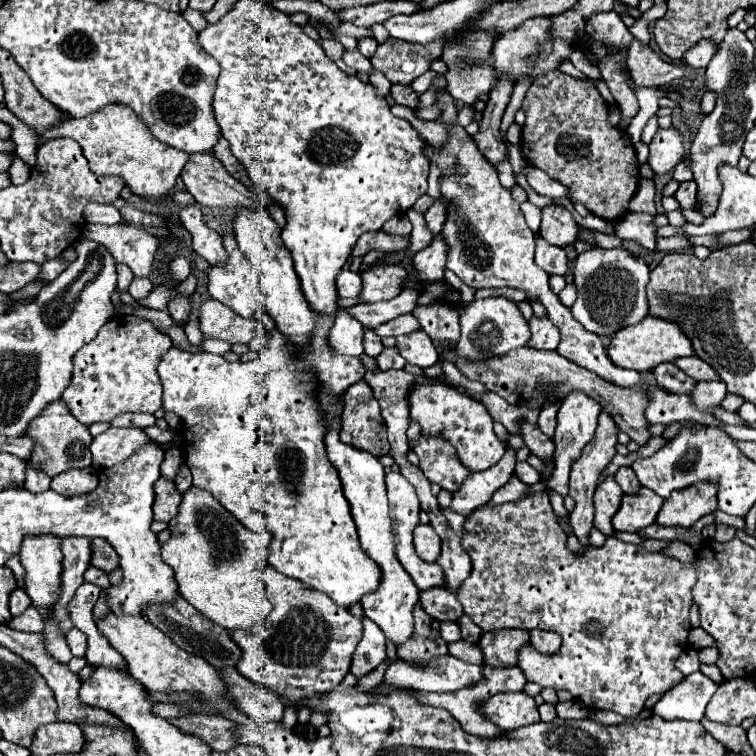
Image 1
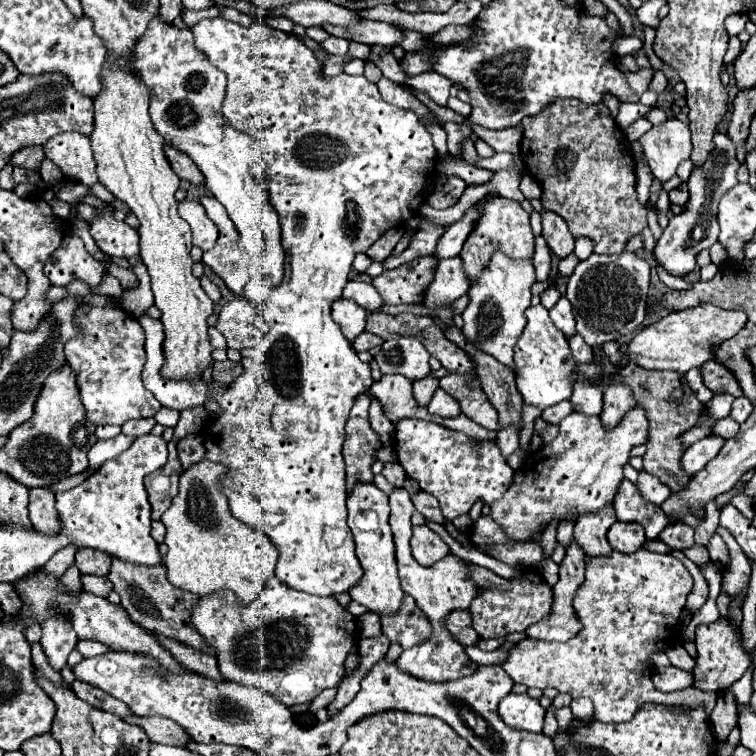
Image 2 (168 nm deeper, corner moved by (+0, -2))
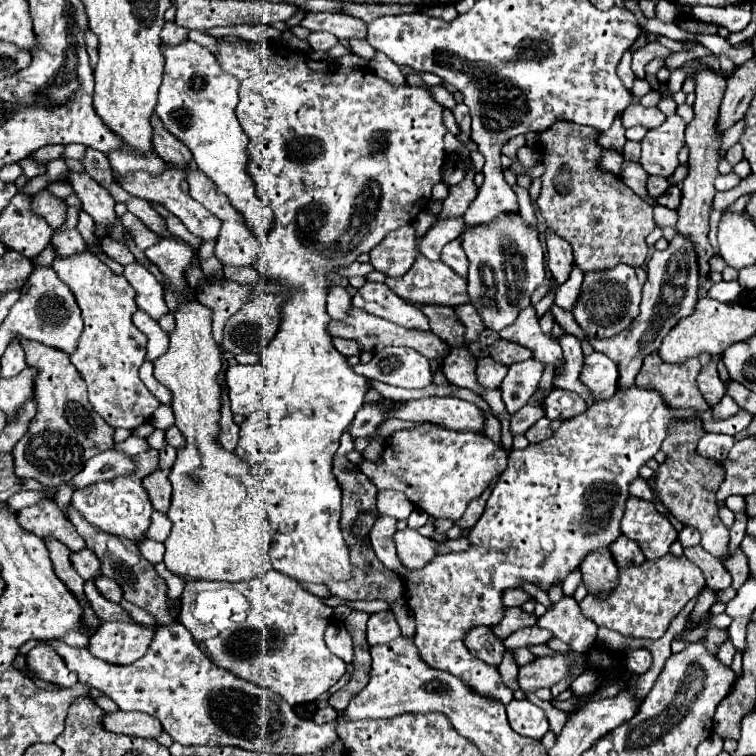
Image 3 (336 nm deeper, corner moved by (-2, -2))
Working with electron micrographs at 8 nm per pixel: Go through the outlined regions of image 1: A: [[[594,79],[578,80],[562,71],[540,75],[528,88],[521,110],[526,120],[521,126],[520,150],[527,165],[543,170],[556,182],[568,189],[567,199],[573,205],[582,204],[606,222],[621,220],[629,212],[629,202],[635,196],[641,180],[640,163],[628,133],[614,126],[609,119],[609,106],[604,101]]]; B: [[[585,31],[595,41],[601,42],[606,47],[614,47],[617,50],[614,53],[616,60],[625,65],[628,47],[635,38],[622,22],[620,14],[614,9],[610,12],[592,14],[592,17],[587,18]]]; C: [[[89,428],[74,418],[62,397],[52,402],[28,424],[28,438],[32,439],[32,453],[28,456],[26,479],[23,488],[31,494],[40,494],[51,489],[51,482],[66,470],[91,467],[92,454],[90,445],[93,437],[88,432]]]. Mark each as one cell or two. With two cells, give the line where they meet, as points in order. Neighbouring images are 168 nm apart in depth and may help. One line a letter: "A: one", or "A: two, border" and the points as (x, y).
A: one
B: one
C: two, border (27, 465), (43, 471), (52, 479)

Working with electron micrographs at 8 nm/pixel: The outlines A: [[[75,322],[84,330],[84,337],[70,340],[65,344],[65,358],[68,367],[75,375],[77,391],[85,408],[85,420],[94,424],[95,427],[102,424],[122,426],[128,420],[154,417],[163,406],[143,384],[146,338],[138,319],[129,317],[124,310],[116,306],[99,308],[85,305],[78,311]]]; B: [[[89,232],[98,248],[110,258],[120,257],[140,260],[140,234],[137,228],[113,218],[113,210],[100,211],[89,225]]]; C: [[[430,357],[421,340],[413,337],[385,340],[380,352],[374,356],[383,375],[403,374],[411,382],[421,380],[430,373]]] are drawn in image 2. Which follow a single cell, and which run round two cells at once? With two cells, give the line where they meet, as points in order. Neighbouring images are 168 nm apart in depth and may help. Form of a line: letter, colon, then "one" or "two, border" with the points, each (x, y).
A: one
B: one
C: one

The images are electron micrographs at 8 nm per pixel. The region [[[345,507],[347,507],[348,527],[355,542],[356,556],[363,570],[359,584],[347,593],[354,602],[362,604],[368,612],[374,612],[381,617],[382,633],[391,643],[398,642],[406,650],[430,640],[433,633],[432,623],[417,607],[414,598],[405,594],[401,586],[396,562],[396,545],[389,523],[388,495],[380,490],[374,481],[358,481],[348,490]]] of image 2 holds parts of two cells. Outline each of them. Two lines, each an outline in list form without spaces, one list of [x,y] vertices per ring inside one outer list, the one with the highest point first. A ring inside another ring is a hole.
[[[358,481],[348,490],[345,500],[347,507],[347,523],[352,531],[355,551],[363,576],[359,584],[347,593],[354,602],[362,604],[368,612],[374,612],[381,618],[393,618],[399,615],[404,603],[404,590],[400,582],[396,562],[396,545],[394,545],[392,529],[389,523],[390,506],[388,495],[374,481]]]
[[[405,594],[399,615],[381,618],[382,633],[390,642],[398,642],[404,650],[430,640],[433,627],[412,596]]]

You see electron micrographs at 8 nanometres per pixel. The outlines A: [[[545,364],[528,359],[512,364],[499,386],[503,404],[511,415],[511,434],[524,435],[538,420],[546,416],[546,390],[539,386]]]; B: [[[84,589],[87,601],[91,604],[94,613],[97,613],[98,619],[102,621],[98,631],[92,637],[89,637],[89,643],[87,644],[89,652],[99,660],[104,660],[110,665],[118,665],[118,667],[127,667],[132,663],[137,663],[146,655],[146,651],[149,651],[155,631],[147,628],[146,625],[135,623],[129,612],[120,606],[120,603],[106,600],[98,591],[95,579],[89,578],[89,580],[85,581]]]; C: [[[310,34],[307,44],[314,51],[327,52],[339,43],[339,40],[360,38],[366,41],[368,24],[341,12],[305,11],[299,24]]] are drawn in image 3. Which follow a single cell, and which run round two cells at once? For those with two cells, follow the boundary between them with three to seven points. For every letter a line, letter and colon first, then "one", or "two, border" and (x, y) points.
A: two, border (538, 385), (526, 403), (511, 415)
B: two, border (102, 621), (118, 620), (133, 621)
C: two, border (310, 31), (329, 31), (339, 39)

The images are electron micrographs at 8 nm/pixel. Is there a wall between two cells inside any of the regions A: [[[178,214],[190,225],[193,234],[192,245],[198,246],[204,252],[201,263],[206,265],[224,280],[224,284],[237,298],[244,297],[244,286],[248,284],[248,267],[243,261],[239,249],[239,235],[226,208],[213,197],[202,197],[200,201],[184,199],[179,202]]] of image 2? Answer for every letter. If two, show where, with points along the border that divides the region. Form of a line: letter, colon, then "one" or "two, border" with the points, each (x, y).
A: two, border (200, 201), (206, 215), (218, 230), (215, 246), (204, 252)

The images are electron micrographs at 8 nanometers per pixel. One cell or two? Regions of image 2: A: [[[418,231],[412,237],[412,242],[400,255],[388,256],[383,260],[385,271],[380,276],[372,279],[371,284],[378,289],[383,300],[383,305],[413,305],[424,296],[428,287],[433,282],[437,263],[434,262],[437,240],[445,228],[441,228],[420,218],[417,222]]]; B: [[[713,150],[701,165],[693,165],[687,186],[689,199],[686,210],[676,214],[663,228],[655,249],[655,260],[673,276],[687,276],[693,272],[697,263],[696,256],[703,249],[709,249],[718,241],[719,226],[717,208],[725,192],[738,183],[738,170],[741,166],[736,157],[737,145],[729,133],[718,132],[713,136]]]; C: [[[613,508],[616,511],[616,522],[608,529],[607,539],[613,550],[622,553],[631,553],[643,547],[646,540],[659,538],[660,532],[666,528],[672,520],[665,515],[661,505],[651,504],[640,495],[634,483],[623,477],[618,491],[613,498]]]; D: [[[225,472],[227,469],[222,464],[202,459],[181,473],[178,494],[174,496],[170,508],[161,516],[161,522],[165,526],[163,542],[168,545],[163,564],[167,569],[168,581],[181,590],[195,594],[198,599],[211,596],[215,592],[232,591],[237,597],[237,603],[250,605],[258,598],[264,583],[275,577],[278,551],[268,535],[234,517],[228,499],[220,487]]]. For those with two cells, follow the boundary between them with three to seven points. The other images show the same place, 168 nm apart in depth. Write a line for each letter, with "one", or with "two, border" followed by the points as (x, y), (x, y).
A: two, border (432, 255), (425, 255), (385, 270)
B: one
C: two, border (616, 519), (638, 522), (644, 528), (647, 539)
D: one

